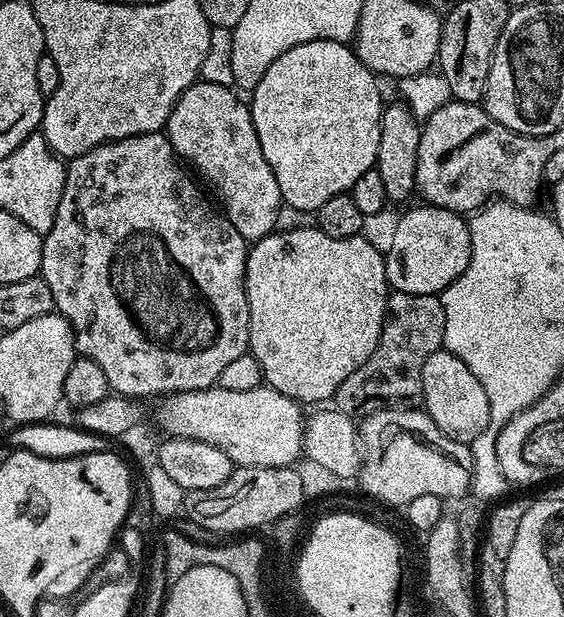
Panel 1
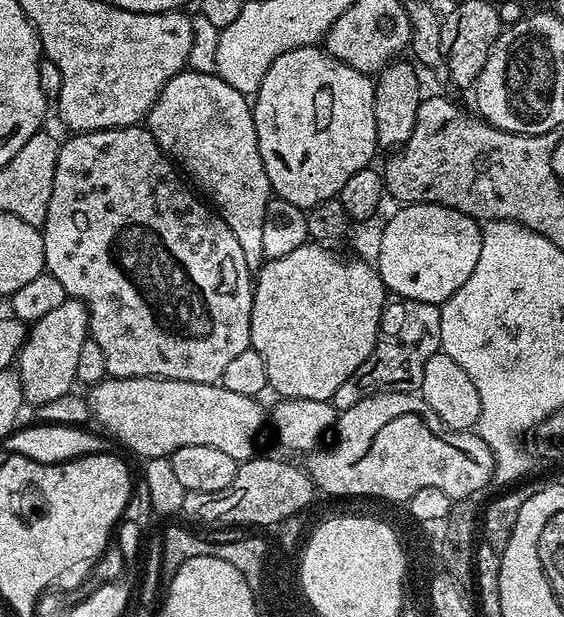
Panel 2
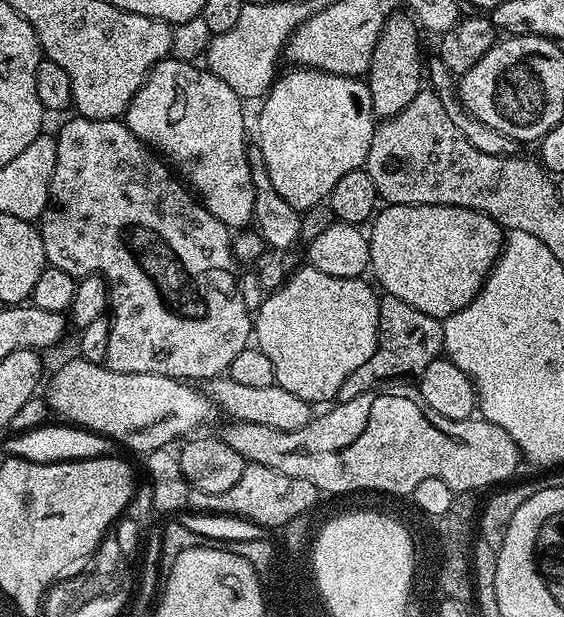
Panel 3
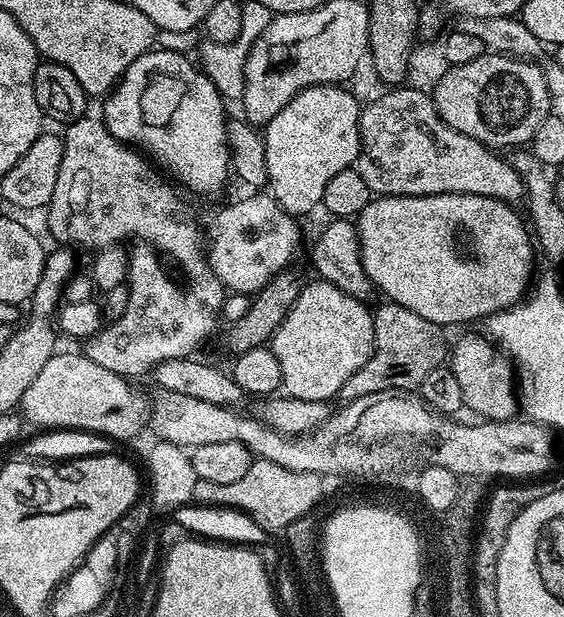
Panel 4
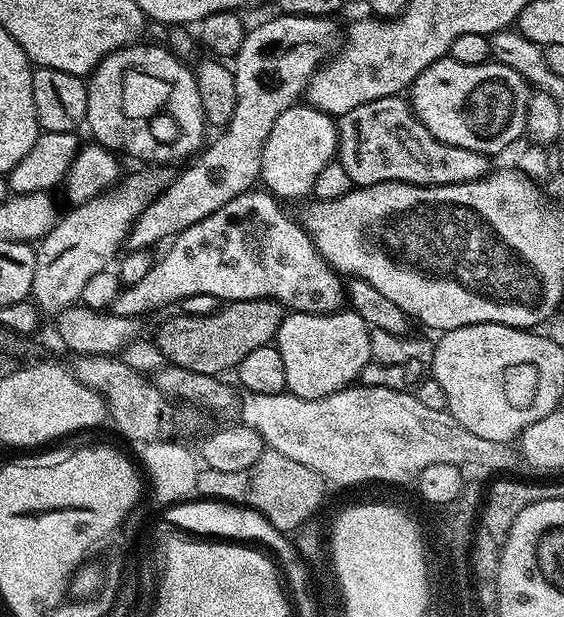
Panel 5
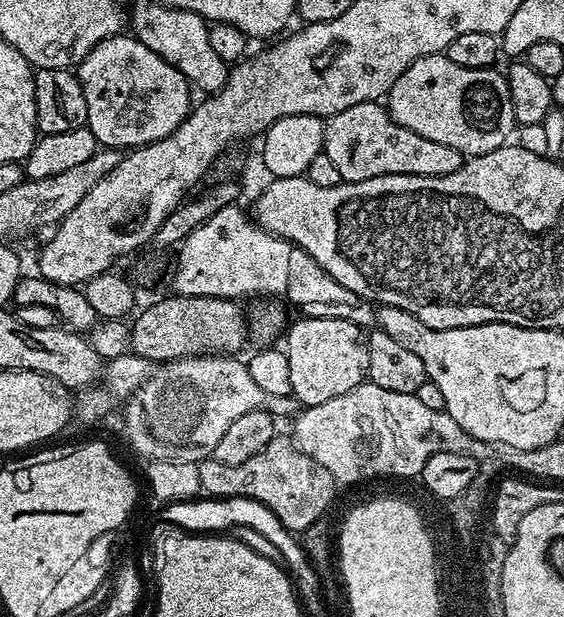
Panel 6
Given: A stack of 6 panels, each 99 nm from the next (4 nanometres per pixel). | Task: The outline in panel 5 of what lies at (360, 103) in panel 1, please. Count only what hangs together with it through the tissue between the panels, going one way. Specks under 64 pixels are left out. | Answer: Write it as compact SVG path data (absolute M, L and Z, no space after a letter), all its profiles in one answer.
M297 102L282 114L278 114L278 122L274 122L274 130L270 130L270 138L266 138L266 146L262 150L262 166L260 180L263 187L281 201L300 200L311 193L318 174L338 156L340 135L336 133L337 121L328 113L313 108L307 102Z

